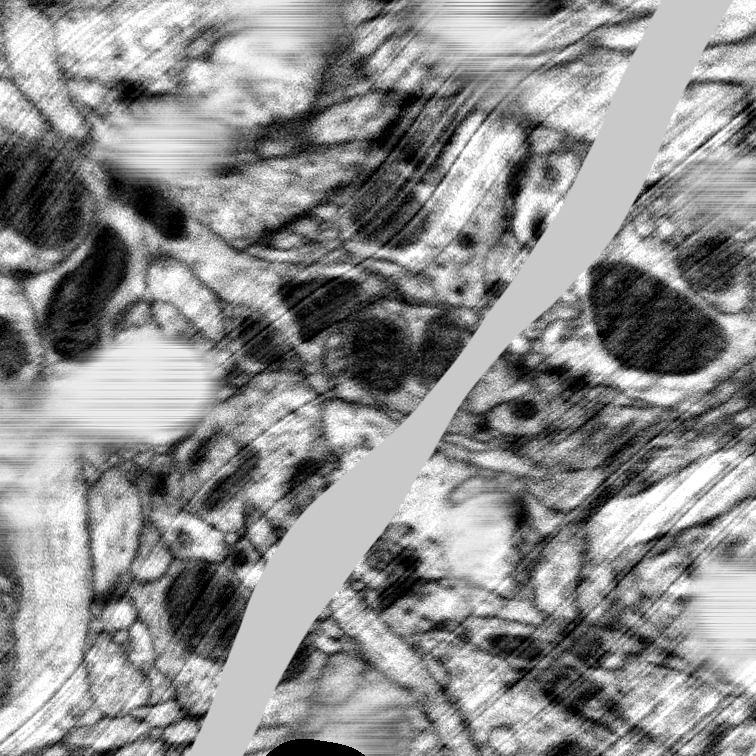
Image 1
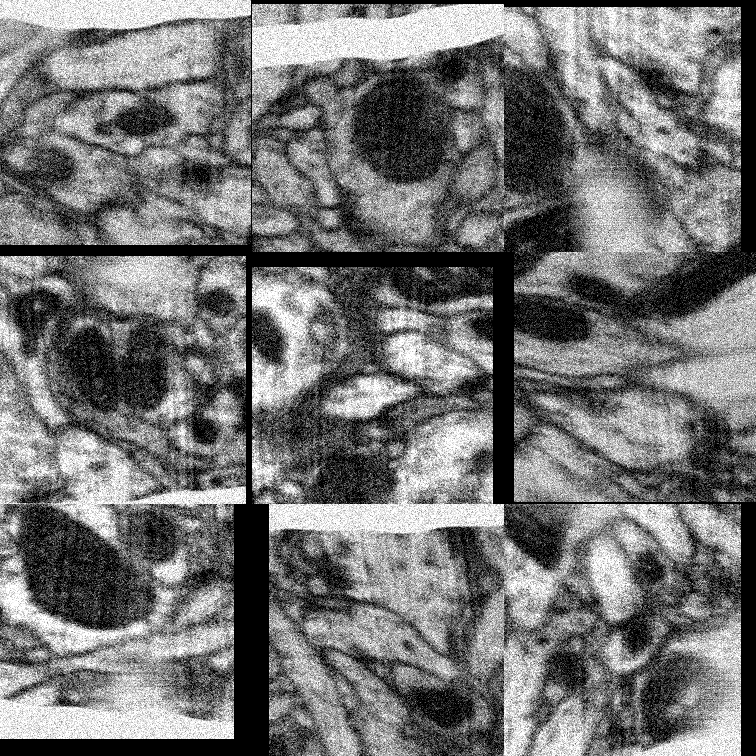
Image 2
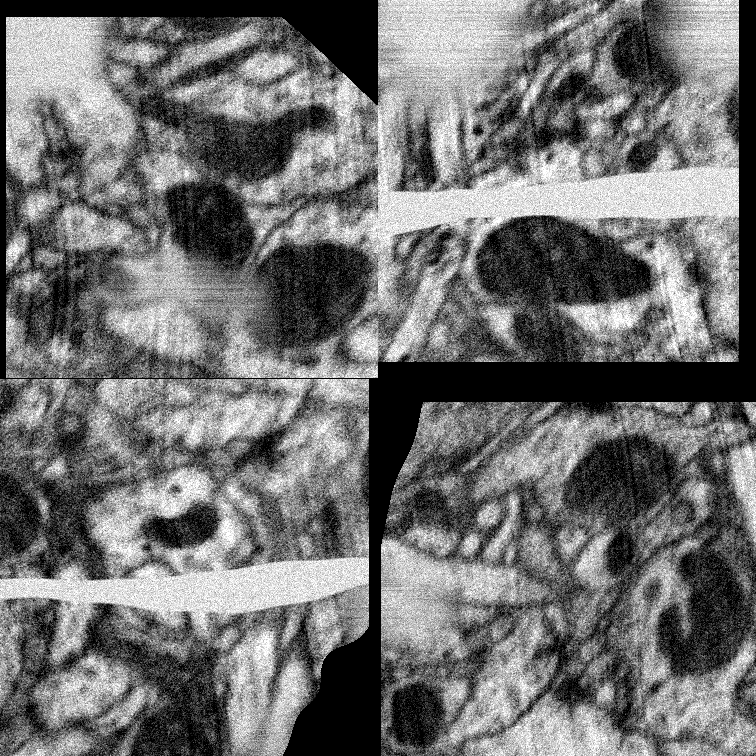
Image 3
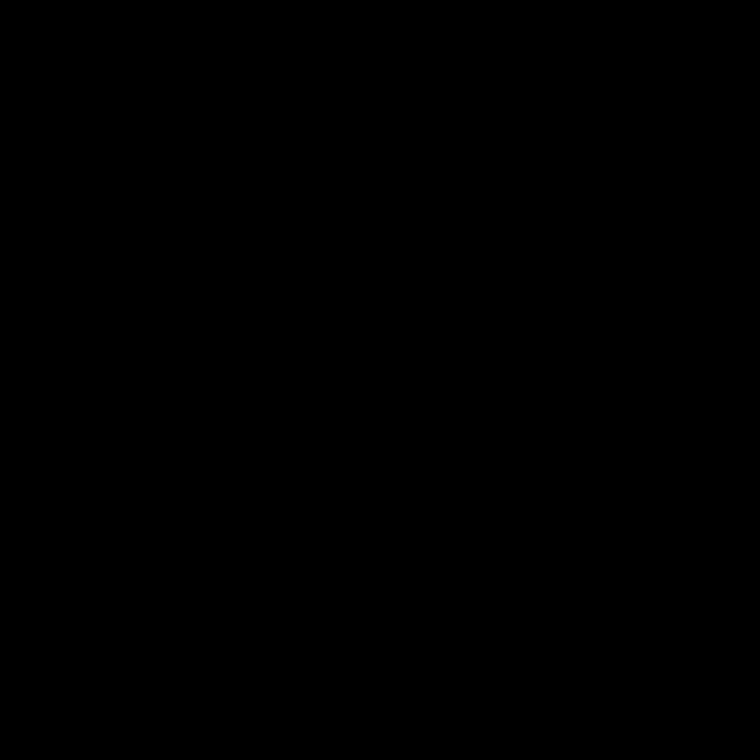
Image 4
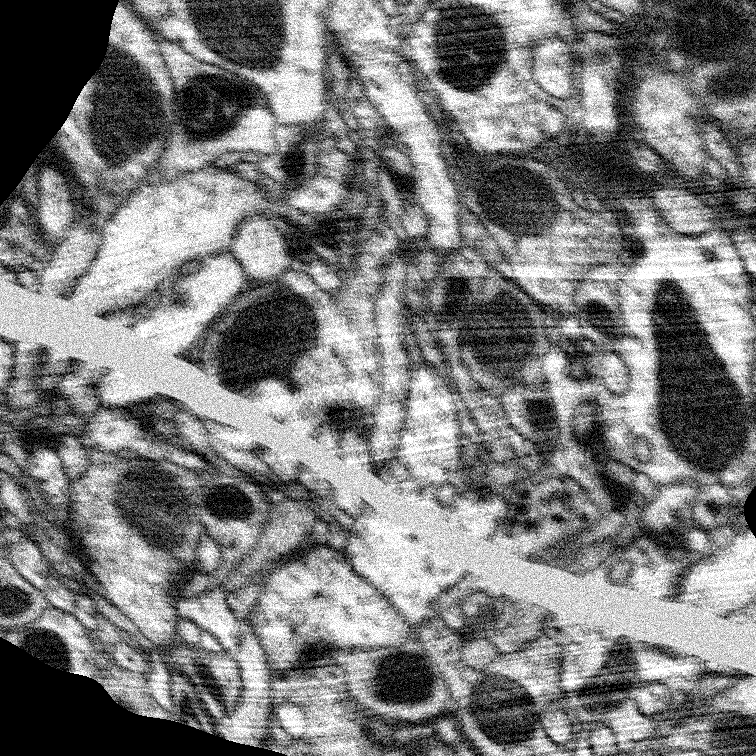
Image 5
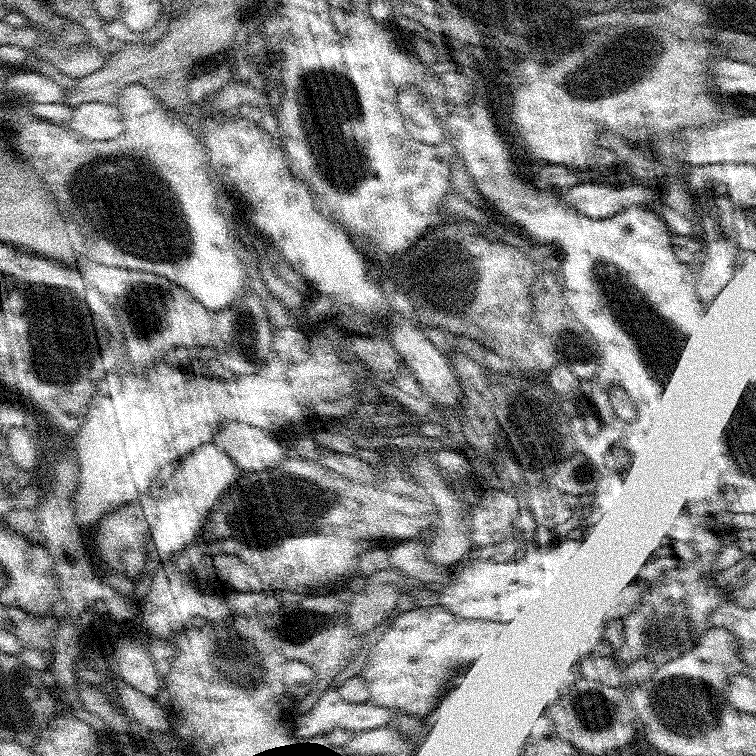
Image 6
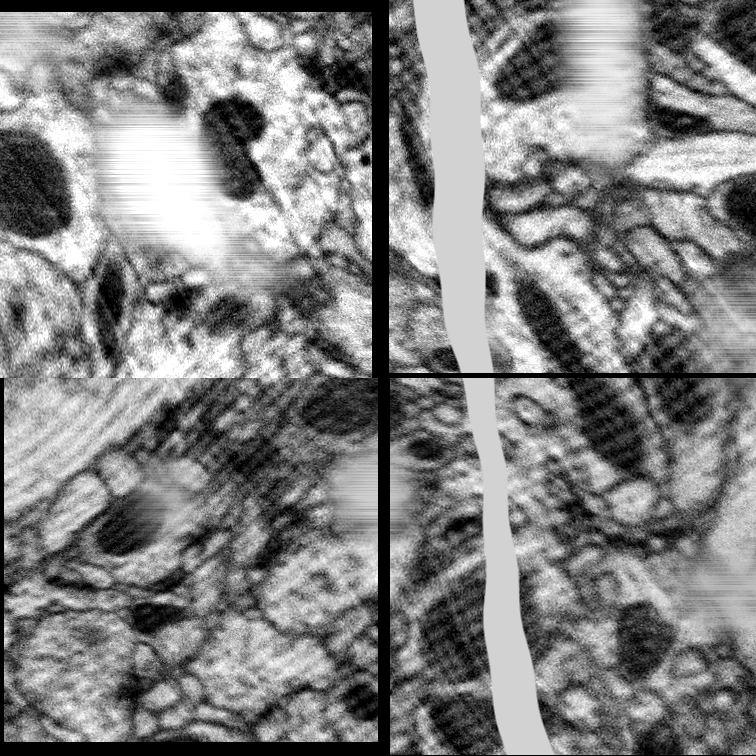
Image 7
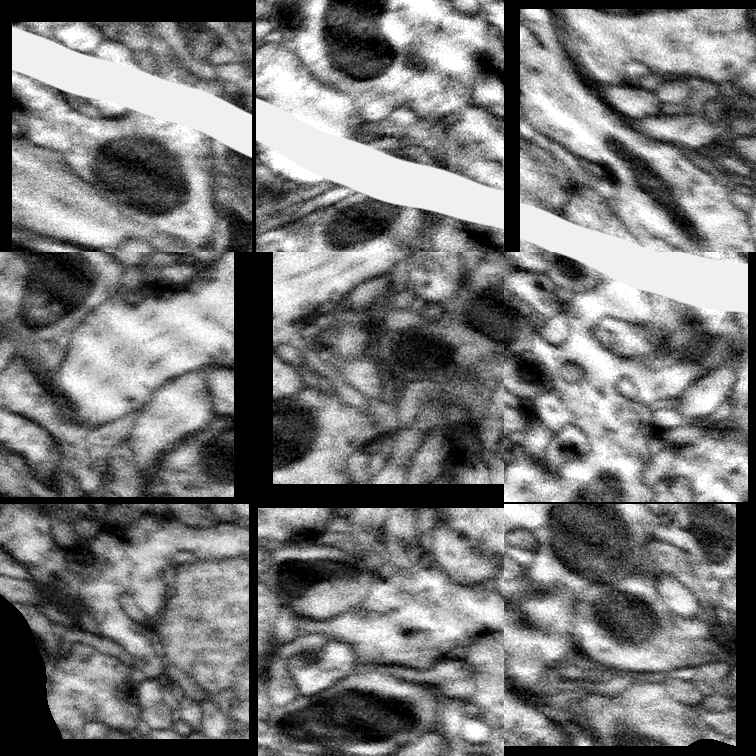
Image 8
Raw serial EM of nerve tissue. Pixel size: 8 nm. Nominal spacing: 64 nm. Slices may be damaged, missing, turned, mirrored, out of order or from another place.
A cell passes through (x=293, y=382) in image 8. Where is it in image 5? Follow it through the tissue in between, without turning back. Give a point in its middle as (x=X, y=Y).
(x=261, y=248)

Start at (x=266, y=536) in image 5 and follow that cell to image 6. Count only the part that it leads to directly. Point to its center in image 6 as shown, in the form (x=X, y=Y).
(x=376, y=599)

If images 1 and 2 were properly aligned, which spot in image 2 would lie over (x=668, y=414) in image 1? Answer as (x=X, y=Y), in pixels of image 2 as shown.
(x=76, y=666)

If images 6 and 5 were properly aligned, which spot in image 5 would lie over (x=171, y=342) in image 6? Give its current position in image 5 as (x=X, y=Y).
(x=225, y=139)

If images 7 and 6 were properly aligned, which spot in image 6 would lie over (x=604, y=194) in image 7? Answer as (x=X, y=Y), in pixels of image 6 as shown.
(x=681, y=173)

